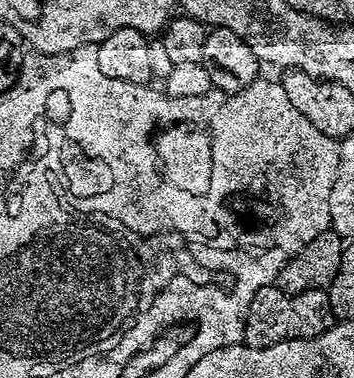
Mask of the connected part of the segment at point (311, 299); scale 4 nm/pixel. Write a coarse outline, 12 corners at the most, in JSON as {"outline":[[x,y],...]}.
{"outline":[[264,285],[245,312],[244,344],[271,347],[335,323],[323,289]]}

